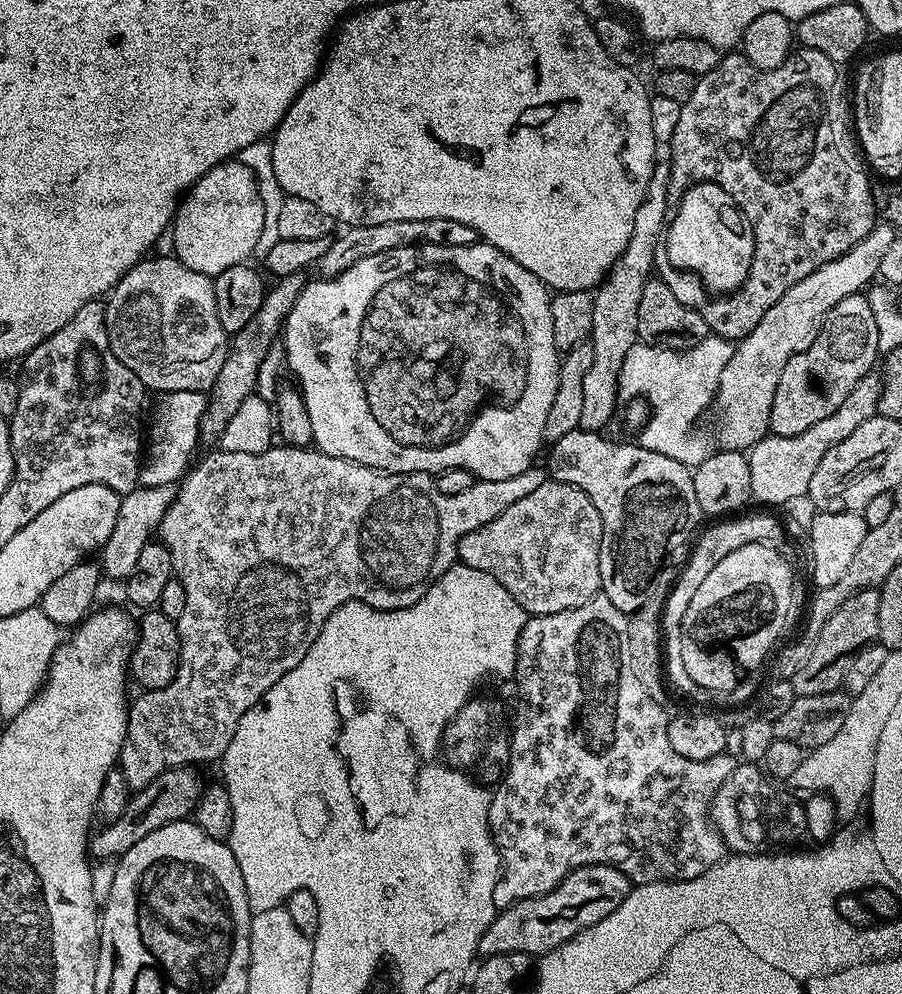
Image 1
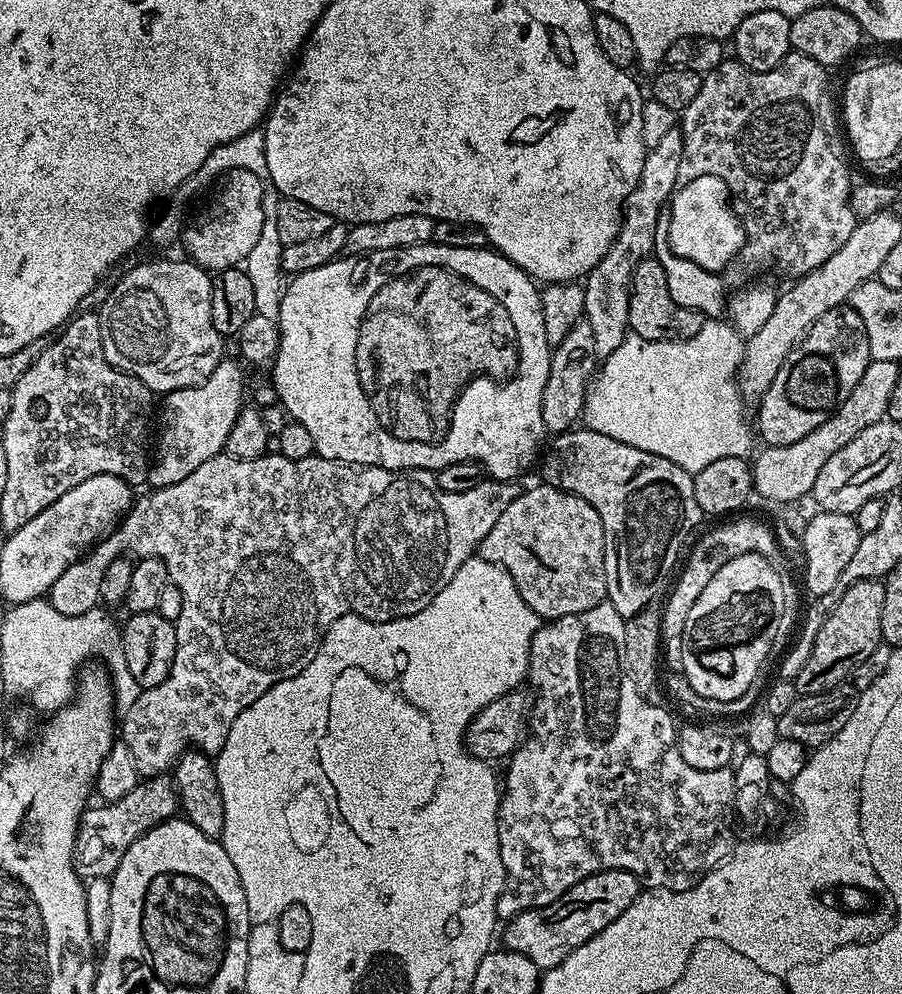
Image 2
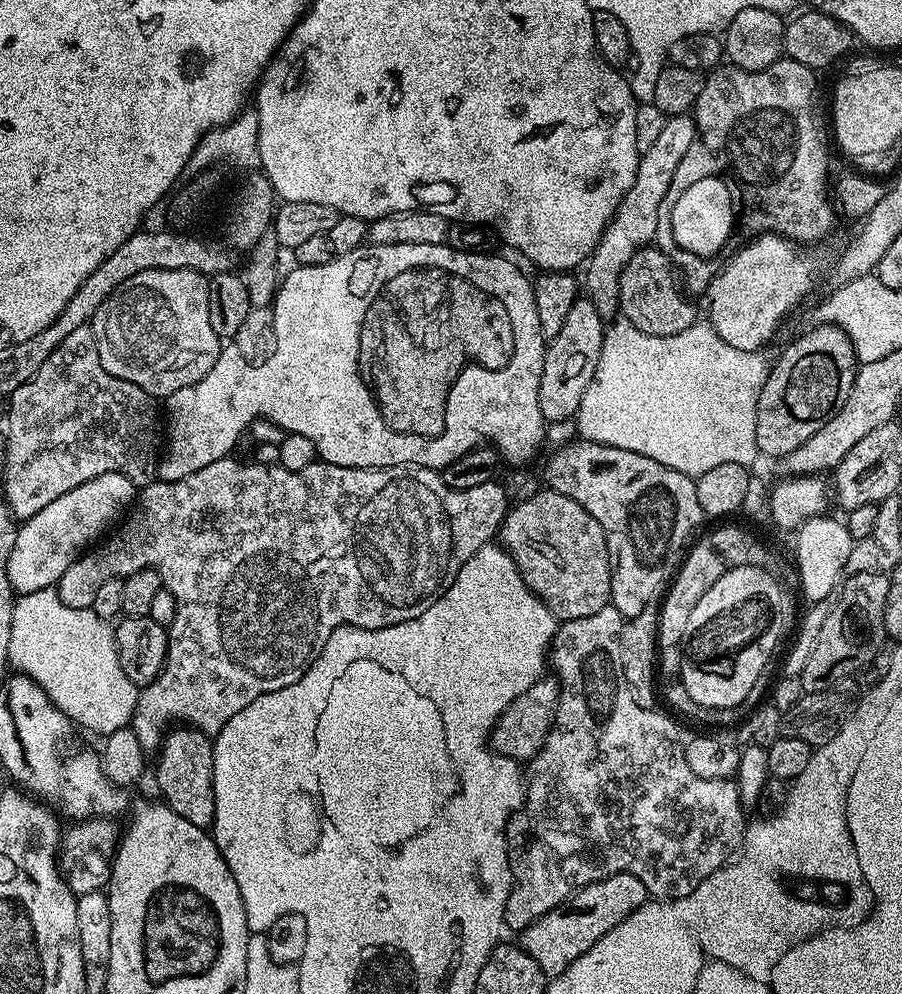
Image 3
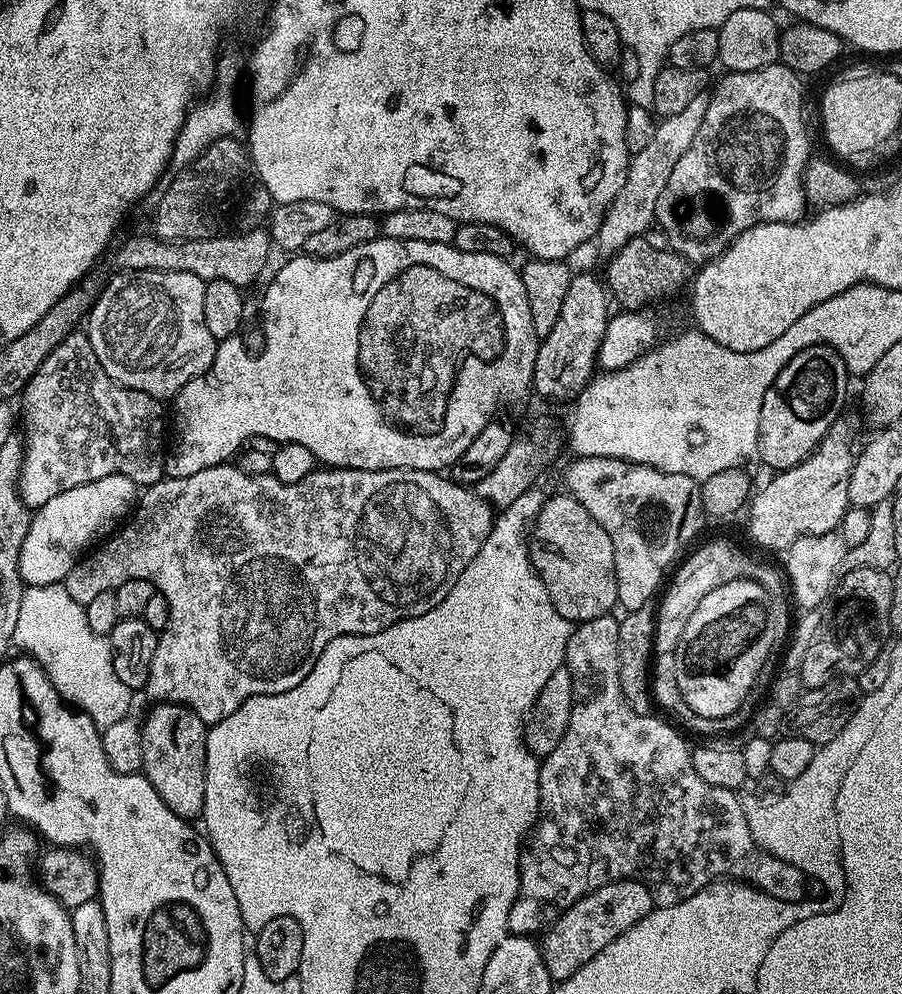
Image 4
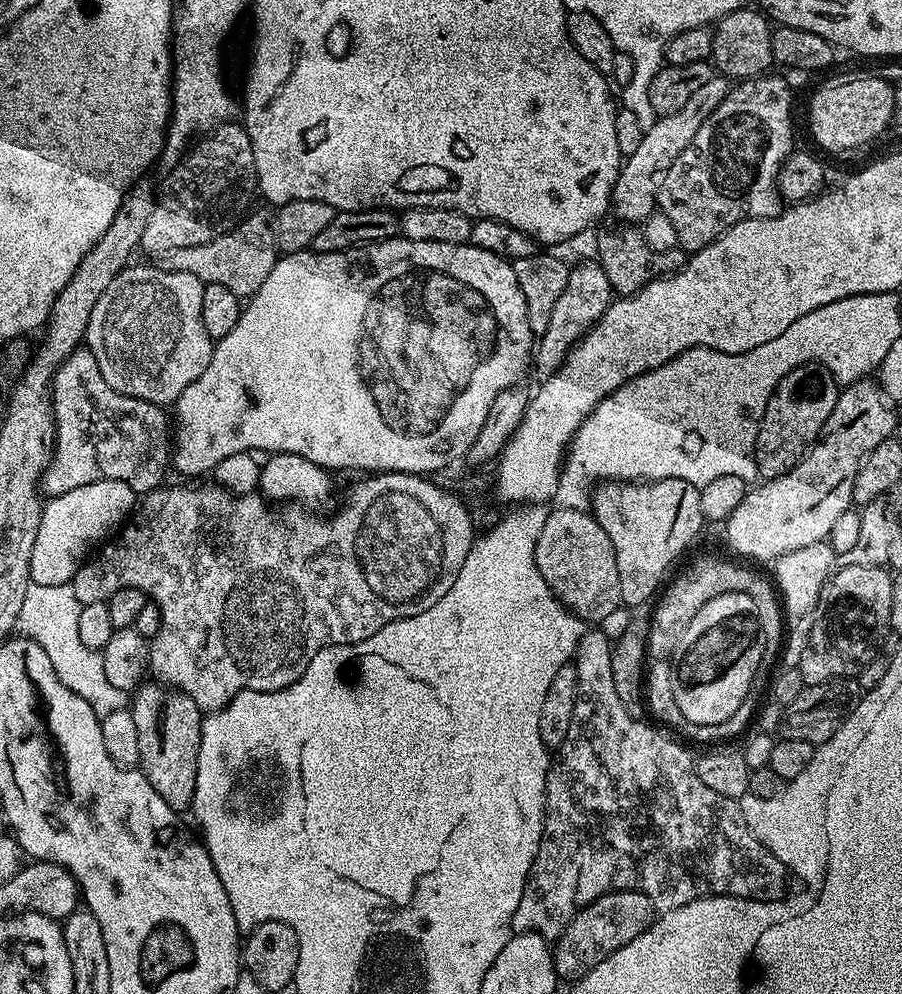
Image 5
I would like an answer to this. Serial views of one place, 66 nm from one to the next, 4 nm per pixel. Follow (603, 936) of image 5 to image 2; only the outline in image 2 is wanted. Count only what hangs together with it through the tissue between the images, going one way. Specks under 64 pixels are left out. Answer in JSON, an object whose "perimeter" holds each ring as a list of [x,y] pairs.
{"perimeter":[[[611,868],[598,874],[590,874],[582,878],[582,882],[570,886],[570,890],[566,890],[562,898],[550,902],[550,906],[531,908],[507,921],[502,928],[503,947],[509,948],[514,954],[526,954],[526,958],[530,958],[530,962],[534,962],[534,966],[541,970],[558,966],[558,962],[562,962],[574,949],[582,946],[582,942],[590,942],[594,934],[606,930],[610,922],[614,922],[619,916],[627,917],[633,911],[635,899],[640,896],[641,891],[640,879],[626,870]]]}

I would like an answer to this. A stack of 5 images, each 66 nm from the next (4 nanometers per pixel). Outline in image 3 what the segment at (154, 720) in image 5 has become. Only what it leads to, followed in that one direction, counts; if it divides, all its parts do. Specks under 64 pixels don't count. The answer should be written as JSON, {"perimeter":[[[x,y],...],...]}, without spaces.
{"perimeter":[[[176,726],[165,735],[155,757],[156,784],[164,795],[161,796],[163,803],[174,810],[174,814],[186,818],[186,822],[194,822],[194,826],[205,830],[211,829],[214,819],[213,743],[213,737],[205,732],[191,726]]]}

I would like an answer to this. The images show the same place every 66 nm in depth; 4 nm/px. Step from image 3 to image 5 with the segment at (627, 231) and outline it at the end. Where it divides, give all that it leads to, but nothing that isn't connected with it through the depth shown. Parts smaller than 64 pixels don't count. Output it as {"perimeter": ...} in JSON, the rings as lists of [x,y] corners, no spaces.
{"perimeter":[[[713,74],[710,82],[706,82],[690,97],[690,102],[682,106],[682,110],[674,110],[674,114],[657,116],[654,126],[644,129],[642,143],[638,150],[630,154],[620,165],[620,173],[616,175],[616,184],[612,187],[611,211],[616,211],[616,216],[628,226],[636,226],[658,208],[658,197],[662,178],[666,178],[666,170],[690,146],[694,134],[698,134],[698,126],[718,110],[718,106],[728,97],[730,81],[727,76]]]}

